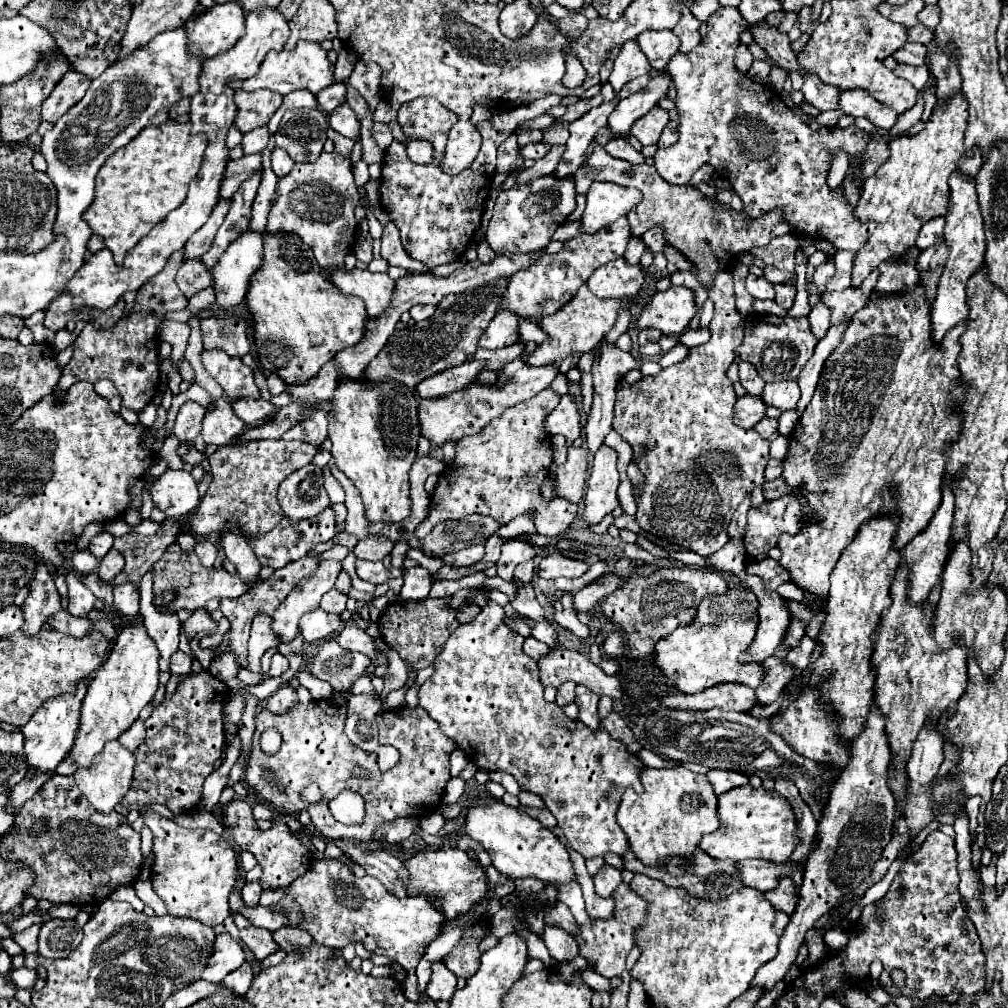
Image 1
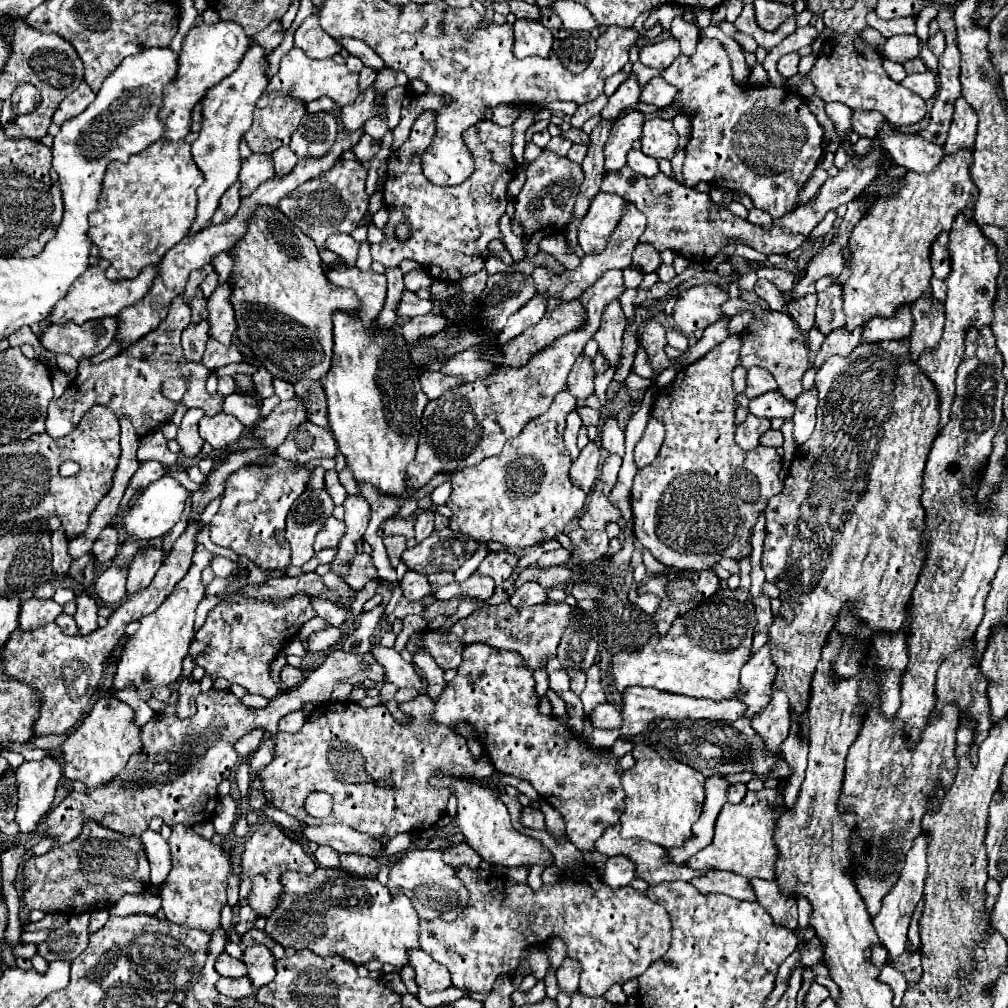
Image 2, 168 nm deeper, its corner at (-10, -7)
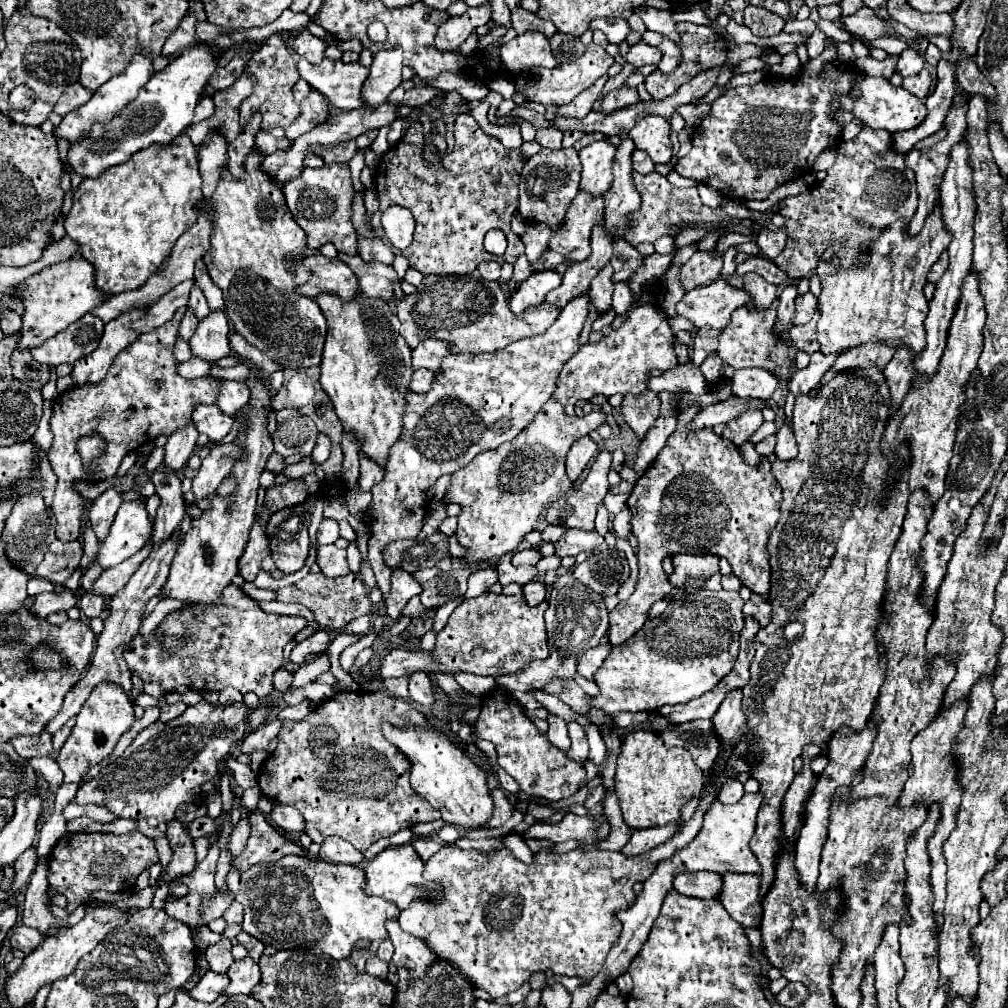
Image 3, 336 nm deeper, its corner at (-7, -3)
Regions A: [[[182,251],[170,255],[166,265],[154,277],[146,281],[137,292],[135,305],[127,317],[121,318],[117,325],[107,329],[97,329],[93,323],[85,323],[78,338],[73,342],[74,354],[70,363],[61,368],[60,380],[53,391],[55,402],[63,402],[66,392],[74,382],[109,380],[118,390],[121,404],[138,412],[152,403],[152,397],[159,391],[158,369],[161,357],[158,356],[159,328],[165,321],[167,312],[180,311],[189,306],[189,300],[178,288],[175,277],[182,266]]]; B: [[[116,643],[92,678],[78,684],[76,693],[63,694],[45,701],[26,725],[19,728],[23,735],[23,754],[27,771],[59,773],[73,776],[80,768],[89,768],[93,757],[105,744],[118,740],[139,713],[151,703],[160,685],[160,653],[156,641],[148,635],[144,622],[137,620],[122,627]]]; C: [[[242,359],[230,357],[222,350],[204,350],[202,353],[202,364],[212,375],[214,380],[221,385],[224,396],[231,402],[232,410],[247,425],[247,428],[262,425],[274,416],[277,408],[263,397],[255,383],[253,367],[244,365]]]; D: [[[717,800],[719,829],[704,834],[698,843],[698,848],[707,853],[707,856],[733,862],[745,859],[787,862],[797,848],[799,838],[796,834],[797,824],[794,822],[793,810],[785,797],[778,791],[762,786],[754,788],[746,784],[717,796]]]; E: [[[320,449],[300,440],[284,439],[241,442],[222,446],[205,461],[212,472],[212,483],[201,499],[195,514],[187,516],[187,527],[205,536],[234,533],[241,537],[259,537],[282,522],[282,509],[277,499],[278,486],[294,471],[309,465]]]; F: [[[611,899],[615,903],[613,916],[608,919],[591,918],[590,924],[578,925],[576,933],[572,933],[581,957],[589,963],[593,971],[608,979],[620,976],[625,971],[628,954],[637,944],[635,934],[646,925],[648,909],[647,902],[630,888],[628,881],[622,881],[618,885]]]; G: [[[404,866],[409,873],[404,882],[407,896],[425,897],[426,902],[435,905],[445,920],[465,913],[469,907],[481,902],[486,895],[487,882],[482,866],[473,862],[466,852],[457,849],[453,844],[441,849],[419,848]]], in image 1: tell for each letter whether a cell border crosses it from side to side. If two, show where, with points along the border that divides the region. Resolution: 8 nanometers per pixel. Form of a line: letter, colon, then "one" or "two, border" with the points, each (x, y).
A: one
B: two, border (90, 679), (80, 703), (74, 742), (69, 753), (55, 767), (55, 771)
C: two, border (261, 396), (236, 397), (231, 402)
D: one
E: one
F: one
G: one

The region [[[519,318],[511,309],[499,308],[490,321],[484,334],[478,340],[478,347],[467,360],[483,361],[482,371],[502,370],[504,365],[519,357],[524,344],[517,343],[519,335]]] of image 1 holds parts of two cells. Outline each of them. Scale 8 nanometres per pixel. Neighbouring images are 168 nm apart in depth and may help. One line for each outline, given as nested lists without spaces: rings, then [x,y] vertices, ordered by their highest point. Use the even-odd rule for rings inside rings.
[[[499,308],[490,321],[484,334],[478,340],[478,347],[487,350],[498,350],[517,343],[519,335],[519,318],[511,309]]]
[[[514,343],[509,347],[504,347],[498,350],[487,350],[481,347],[477,347],[473,355],[469,355],[467,360],[483,361],[482,371],[497,371],[502,370],[504,365],[512,362],[512,360],[519,357],[525,349],[524,344]]]

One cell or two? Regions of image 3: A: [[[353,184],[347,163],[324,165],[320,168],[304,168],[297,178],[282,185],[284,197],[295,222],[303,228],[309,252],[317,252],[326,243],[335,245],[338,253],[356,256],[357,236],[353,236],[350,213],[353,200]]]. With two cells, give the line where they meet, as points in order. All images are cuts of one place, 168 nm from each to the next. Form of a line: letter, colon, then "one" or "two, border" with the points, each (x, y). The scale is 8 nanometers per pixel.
A: one

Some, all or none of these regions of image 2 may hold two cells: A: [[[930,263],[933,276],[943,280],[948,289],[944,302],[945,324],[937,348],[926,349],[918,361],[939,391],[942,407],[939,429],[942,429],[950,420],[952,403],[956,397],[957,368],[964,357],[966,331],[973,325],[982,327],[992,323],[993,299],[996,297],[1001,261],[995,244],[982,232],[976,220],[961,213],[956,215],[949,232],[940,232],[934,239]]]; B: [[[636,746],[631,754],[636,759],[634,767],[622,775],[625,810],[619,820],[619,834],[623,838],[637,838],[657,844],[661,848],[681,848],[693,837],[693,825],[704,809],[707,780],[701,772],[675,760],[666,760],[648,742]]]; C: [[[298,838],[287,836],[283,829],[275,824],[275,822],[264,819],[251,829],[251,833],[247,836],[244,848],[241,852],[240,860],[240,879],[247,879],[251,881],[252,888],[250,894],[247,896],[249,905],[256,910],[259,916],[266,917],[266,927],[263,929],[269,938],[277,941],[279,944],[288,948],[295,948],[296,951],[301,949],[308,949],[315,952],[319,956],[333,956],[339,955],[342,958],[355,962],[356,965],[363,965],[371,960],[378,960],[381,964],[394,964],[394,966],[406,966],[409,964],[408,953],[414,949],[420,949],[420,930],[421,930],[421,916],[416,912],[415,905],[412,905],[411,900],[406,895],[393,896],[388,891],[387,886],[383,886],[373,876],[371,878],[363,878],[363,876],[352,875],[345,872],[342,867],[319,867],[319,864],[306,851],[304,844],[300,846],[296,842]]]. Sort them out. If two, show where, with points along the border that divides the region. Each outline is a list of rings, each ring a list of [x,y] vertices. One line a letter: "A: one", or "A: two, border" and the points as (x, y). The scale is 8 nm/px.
A: two, border (949, 232), (947, 243), (948, 272), (944, 276), (944, 280)
B: one
C: two, border (319, 867), (309, 873), (288, 871), (281, 879), (285, 893), (275, 909), (266, 917)

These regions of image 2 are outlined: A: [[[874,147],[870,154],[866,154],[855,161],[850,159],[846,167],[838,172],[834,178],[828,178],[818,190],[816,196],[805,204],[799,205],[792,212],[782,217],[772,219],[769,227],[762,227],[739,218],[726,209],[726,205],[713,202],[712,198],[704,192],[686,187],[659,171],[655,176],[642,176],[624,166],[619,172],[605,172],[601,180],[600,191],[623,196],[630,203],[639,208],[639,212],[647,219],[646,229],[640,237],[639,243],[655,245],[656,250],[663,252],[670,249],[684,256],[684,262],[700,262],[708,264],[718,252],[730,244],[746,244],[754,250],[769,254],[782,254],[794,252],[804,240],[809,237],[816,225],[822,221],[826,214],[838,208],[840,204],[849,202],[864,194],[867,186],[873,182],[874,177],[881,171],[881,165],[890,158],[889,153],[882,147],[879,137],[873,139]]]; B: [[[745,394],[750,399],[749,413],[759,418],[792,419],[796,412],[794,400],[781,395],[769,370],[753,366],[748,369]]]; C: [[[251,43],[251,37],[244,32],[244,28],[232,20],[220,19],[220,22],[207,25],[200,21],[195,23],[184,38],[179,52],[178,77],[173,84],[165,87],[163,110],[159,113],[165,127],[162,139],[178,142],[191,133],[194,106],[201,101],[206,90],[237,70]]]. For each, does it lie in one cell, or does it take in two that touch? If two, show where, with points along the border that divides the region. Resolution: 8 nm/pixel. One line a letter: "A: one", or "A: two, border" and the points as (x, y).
A: one
B: two, border (777, 389), (766, 391), (750, 399)
C: one

